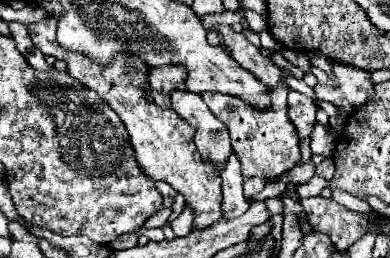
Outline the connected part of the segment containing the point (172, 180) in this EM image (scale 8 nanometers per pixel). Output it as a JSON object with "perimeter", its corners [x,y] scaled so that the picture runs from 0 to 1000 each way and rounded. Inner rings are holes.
{"perimeter":[[[133,62],[97,93],[77,93],[72,124],[87,178],[108,209],[164,233],[174,248],[174,287],[231,349],[251,357],[251,372],[308,450],[328,504],[354,643],[369,659],[369,674],[379,674],[379,690],[436,713],[477,767],[477,791],[497,822],[497,891],[523,891],[569,845],[569,698],[564,674],[554,674],[554,651],[538,628],[523,628],[518,597],[508,589],[497,558],[497,504],[482,488],[482,473],[467,473],[467,457],[446,426],[410,419],[374,388],[379,349],[369,349],[369,333],[379,333],[379,287],[390,264],[369,256],[359,225],[328,225],[323,209],[318,225],[297,225],[297,240],[282,240],[277,256],[246,256],[231,225],[154,186],[154,171],[144,163],[144,70]]]}

